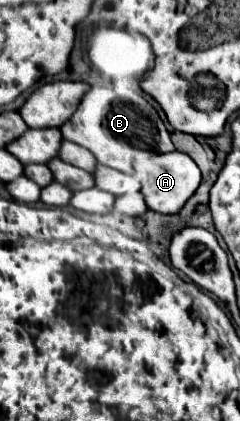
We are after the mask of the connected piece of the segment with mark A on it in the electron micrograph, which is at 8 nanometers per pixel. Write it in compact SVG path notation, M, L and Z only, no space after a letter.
M180 151L148 153L140 163L134 165L134 171L142 179L142 195L146 199L148 209L162 215L178 213L184 207L184 203L194 195L202 179L198 165L186 153L180 153Z

